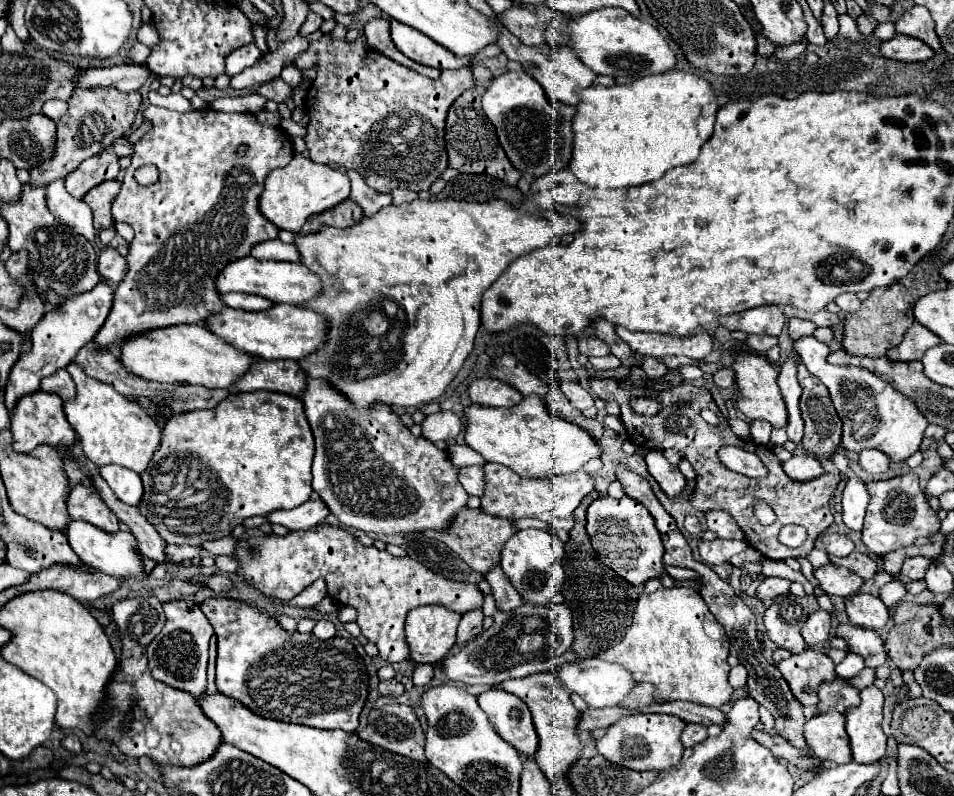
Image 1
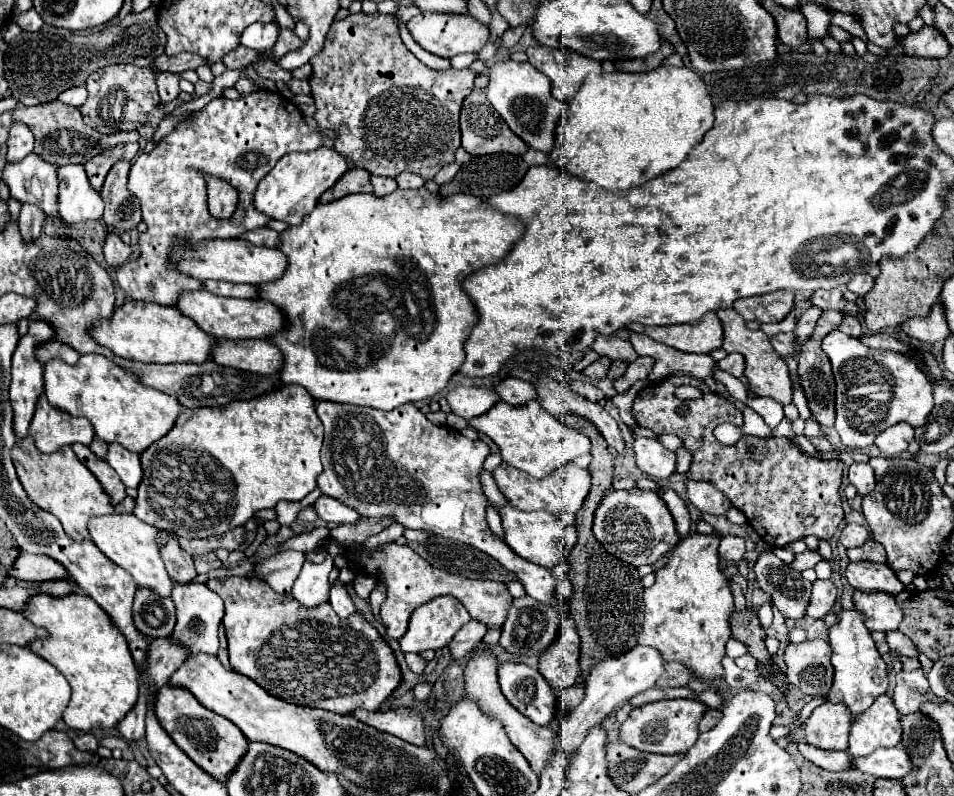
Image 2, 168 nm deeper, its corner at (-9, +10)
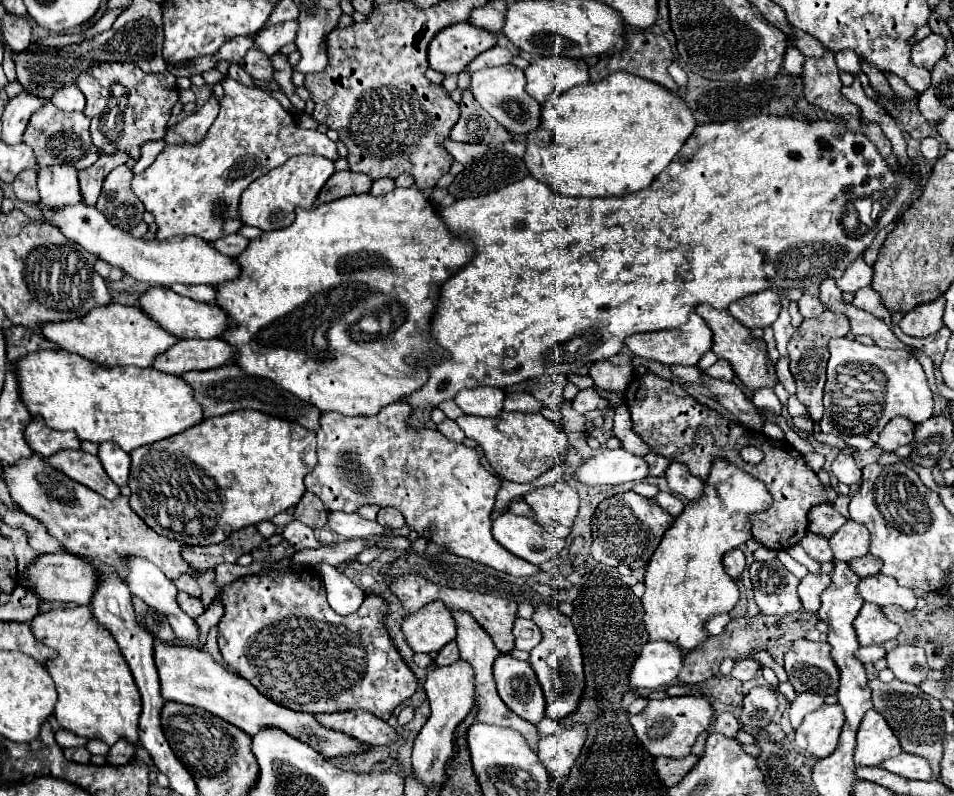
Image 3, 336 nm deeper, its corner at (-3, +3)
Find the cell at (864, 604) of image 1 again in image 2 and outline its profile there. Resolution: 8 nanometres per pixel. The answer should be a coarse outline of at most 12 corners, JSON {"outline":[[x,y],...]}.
{"outline":[[855,591],[871,631],[895,631],[903,611],[889,593]]}

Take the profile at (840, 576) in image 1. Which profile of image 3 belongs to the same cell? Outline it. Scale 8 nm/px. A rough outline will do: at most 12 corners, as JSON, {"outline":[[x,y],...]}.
{"outline":[[883,574],[861,578],[857,592],[877,606],[913,610],[917,596]]}

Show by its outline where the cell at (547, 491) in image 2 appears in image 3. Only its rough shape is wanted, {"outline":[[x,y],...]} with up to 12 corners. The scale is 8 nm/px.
{"outline":[[567,482],[537,486],[523,500],[545,528],[571,526],[579,494]]}

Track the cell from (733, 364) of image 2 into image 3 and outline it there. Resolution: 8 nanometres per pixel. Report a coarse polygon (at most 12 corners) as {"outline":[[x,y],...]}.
{"outline":[[717,360],[707,374],[719,380],[733,380],[733,368],[727,360]]}

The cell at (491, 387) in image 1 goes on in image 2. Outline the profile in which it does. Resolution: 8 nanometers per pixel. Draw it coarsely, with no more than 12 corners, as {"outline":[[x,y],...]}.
{"outline":[[517,377],[495,387],[499,397],[511,405],[537,399],[535,387]]}

